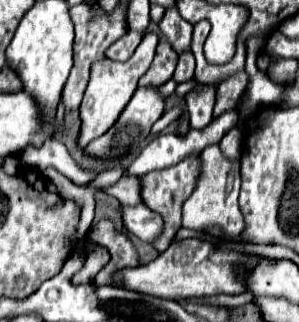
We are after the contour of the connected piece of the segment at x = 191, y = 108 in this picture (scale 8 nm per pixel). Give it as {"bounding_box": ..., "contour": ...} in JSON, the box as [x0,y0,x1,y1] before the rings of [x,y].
{"bounding_box":[186,84,216,128],"contour":[[[198,84],[186,96],[186,108],[190,114],[192,128],[206,128],[210,124],[214,100],[216,100],[216,88],[208,86],[208,84]]]}

